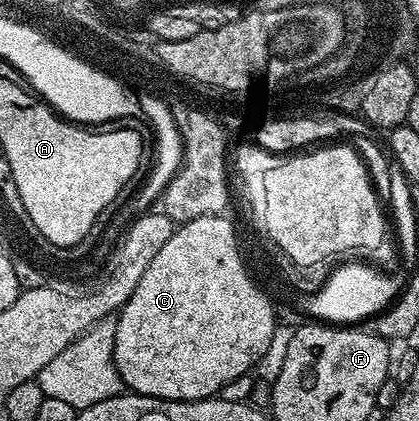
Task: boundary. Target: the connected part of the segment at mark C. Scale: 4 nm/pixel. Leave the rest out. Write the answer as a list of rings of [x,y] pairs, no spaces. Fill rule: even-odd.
[[[214,214],[182,223],[169,240],[169,244],[165,244],[165,248],[157,252],[153,264],[145,268],[145,276],[141,276],[141,284],[137,284],[133,296],[129,296],[129,300],[124,304],[123,309],[118,311],[115,318],[115,367],[128,391],[144,394],[150,398],[164,398],[170,402],[196,402],[202,398],[214,398],[223,385],[248,373],[252,369],[250,366],[270,348],[271,323],[277,320],[277,310],[275,314],[263,290],[257,292],[249,288],[249,283],[243,278],[243,269],[234,259],[234,251],[235,245],[231,242],[229,220],[225,216]]]

